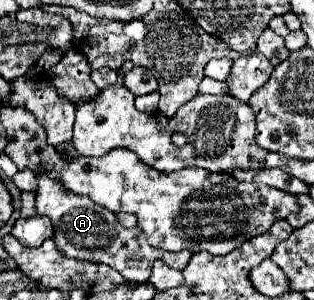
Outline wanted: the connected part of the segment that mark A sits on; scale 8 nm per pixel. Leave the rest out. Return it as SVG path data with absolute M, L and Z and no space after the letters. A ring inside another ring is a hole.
M47 174L37 176L37 198L35 198L35 208L37 214L43 214L51 218L53 228L55 228L55 246L71 258L77 260L89 260L89 262L103 262L111 268L115 268L125 280L129 282L147 282L151 274L153 260L165 260L171 268L183 270L191 258L191 252L181 250L181 252L167 252L159 250L147 244L145 234L139 228L123 228L119 226L115 212L91 202L85 196L77 196L73 192L67 192L63 184L57 180L51 180Z

